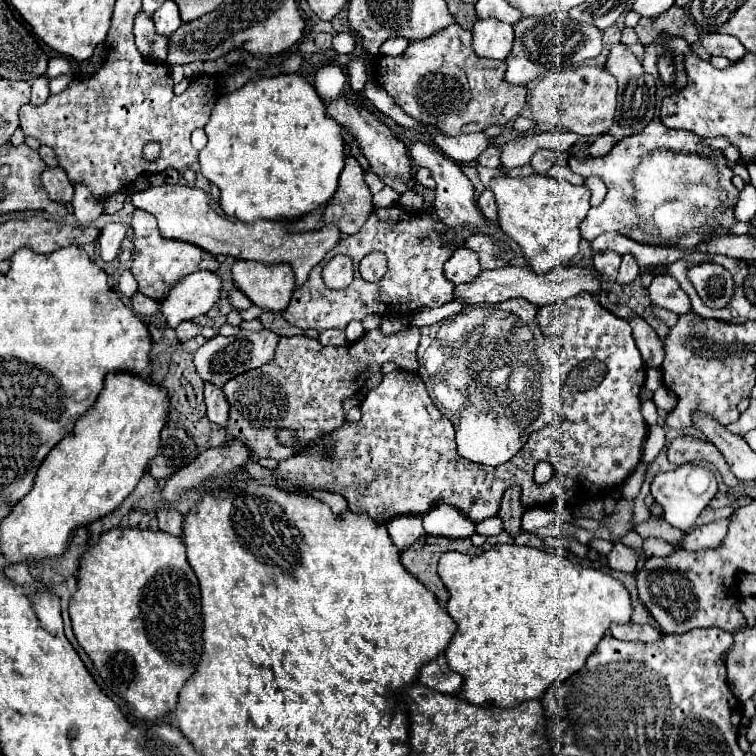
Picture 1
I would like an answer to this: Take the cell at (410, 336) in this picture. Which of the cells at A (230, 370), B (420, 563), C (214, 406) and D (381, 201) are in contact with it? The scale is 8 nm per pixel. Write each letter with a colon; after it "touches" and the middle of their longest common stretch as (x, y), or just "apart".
A: touches (258, 367)
B: apart
C: touches (228, 404)
D: apart

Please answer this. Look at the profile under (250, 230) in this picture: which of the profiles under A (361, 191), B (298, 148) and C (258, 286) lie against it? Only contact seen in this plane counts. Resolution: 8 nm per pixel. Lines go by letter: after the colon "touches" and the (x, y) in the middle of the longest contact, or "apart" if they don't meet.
A: touches (330, 226)
B: touches (256, 219)
C: touches (273, 264)

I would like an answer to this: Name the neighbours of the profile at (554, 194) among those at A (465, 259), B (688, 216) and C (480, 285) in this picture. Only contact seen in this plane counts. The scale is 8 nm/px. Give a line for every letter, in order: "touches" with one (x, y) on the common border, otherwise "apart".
A: apart
B: touches (581, 222)
C: touches (550, 269)

